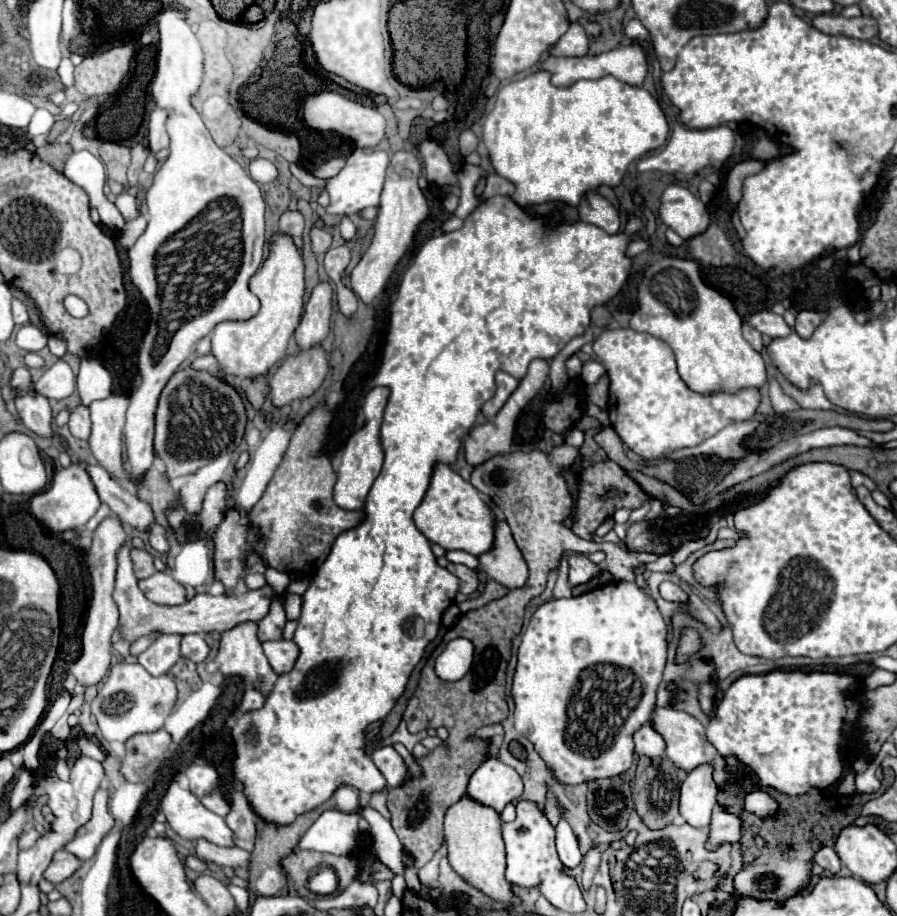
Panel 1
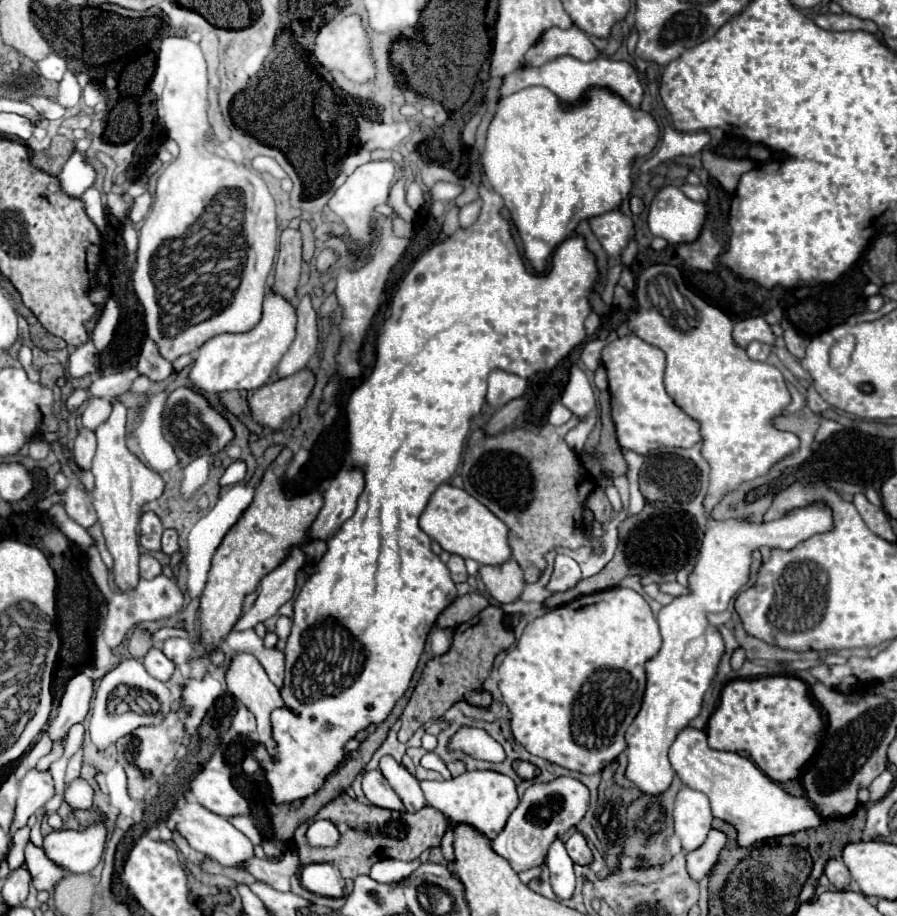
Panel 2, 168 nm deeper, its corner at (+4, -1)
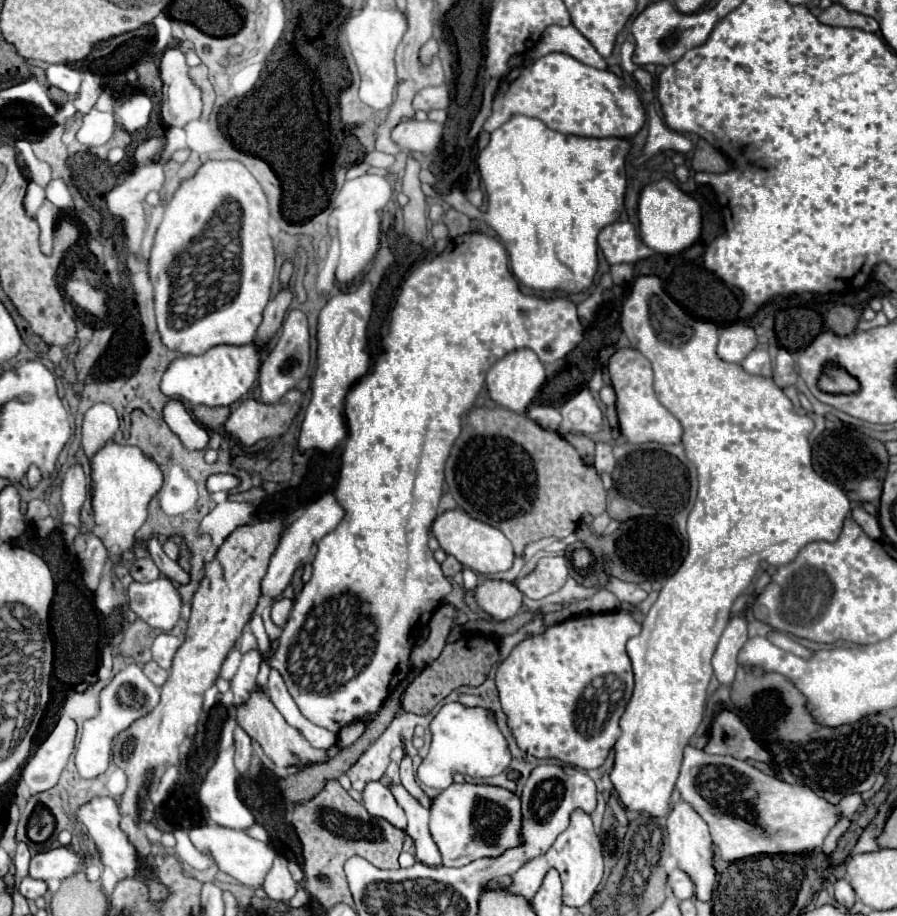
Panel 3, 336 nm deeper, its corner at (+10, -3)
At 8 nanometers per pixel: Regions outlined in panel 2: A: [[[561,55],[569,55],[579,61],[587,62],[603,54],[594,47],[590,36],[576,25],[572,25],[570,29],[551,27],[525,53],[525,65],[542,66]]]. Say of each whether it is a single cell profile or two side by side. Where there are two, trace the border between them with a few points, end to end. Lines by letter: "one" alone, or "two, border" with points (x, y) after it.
A: one

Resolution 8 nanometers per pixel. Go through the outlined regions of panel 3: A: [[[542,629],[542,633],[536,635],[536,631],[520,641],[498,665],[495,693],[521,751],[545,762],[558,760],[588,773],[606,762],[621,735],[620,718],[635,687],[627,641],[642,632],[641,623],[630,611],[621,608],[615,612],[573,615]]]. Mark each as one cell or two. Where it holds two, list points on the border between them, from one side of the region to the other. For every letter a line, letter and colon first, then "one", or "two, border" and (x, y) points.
A: one

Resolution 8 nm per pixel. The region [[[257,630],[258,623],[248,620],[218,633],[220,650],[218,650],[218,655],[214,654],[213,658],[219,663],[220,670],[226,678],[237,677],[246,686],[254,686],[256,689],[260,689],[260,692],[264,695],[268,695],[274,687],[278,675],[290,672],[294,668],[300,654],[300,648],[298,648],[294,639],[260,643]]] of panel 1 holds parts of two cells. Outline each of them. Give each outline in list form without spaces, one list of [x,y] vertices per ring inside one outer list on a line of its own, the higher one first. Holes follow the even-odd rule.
[[[248,620],[218,633],[217,638],[220,638],[220,650],[218,650],[218,655],[214,654],[213,658],[219,663],[220,670],[226,678],[237,677],[246,686],[254,686],[256,689],[260,689],[260,692],[264,693],[264,695],[268,695],[274,687],[278,675],[274,672],[264,654],[262,643],[258,641],[257,630],[258,623]]]
[[[294,639],[264,642],[262,649],[264,649],[264,654],[277,675],[290,672],[300,654],[300,648]]]

